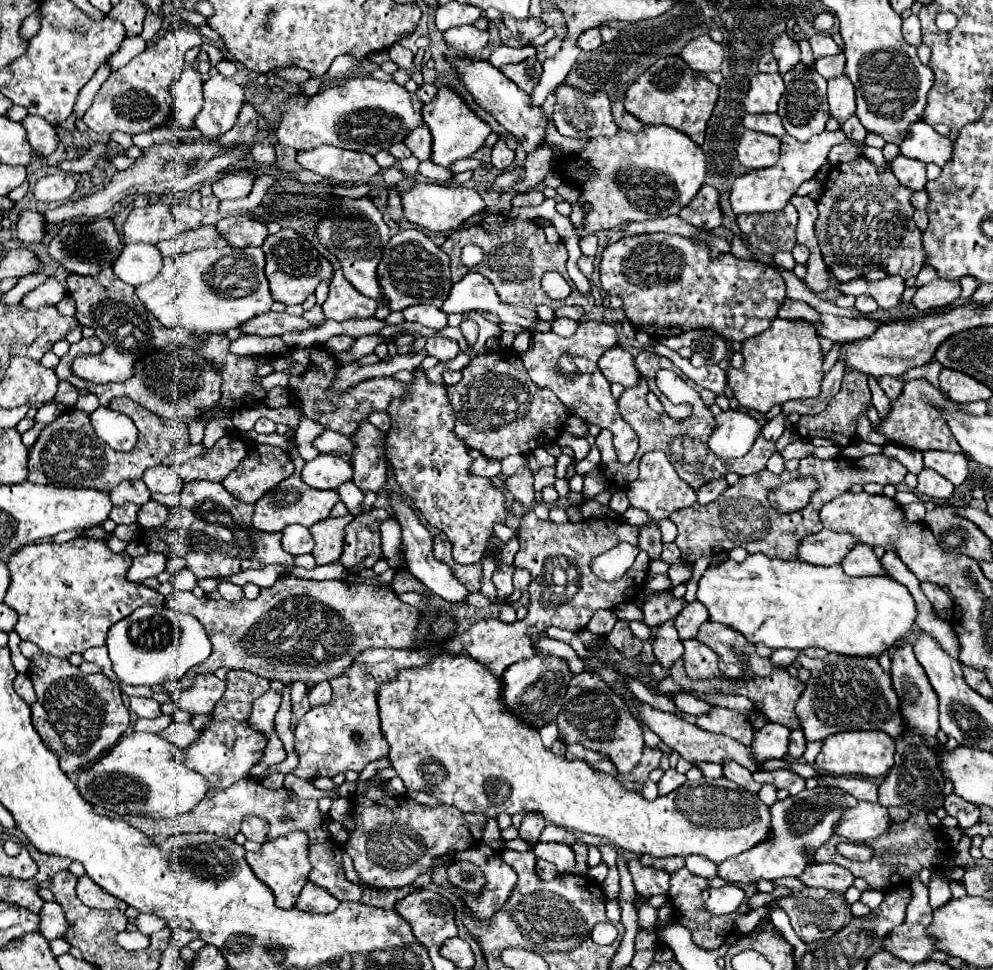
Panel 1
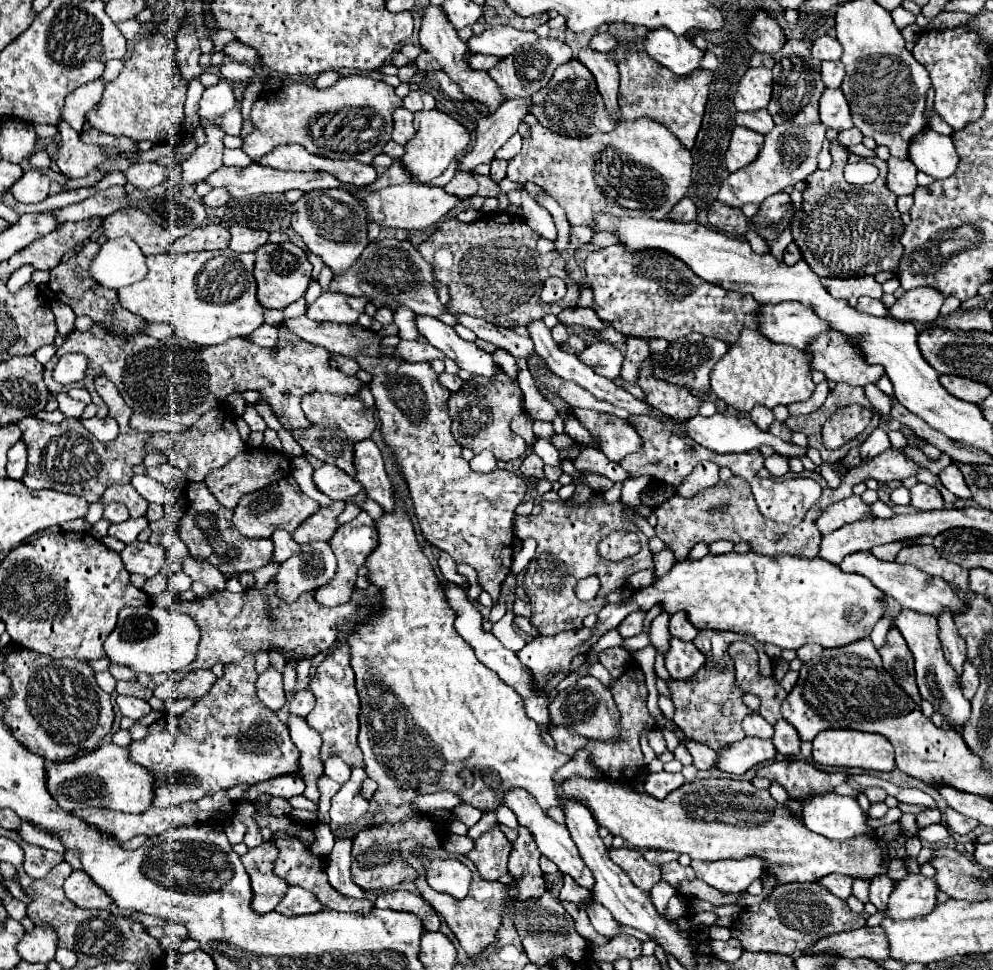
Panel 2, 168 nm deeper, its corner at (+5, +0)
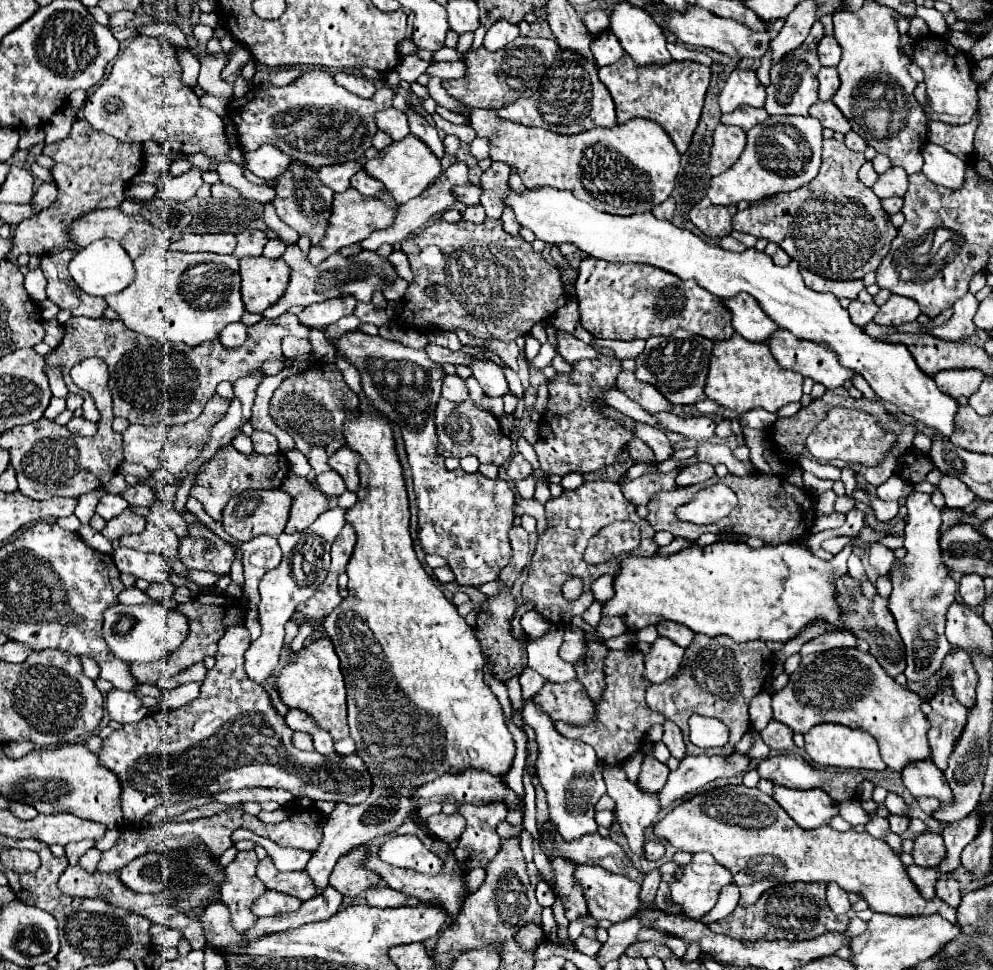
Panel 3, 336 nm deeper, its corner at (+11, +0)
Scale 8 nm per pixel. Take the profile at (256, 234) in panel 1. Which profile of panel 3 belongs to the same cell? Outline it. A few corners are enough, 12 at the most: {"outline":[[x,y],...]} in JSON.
{"outline":[[263,231],[237,233],[235,255],[257,257],[267,243]]}

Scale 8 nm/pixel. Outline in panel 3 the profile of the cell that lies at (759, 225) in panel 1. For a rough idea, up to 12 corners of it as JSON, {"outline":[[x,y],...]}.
{"outline":[[707,197],[689,219],[707,237],[731,233],[735,205],[713,205]]}

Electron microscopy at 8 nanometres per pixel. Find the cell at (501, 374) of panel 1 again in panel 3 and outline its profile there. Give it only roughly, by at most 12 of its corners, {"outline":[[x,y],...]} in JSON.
{"outline":[[439,399],[435,425],[443,457],[475,455],[503,465],[501,441],[491,411],[471,399]]}

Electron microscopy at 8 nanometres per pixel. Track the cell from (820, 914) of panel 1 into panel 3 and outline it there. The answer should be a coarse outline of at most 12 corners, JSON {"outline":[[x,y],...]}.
{"outline":[[787,883],[709,925],[741,941],[845,931],[825,883]]}

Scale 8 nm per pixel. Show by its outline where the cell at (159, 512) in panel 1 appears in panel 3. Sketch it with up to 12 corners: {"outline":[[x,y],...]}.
{"outline":[[137,483],[123,497],[131,507],[149,507],[153,491]]}

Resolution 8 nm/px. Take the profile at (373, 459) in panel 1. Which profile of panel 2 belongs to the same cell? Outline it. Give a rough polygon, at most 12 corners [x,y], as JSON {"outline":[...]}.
{"outline":[[303,395],[305,453],[355,475],[353,445],[371,437],[357,395]]}

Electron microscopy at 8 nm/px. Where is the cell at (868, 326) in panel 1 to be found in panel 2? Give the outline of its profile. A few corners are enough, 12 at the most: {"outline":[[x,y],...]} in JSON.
{"outline":[[799,303],[759,307],[757,331],[805,349],[829,323]]}

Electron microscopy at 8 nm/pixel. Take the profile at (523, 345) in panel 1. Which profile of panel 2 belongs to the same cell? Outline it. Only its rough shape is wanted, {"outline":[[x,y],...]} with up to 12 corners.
{"outline":[[524,359],[518,384],[532,419],[554,419],[556,408],[535,387]]}

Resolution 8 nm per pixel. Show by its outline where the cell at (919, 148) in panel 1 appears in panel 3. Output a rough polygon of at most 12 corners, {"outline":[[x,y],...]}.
{"outline":[[925,141],[921,173],[943,187],[963,183],[965,161]]}

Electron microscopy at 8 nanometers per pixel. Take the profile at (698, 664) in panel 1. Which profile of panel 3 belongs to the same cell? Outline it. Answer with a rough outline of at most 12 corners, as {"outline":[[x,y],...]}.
{"outline":[[657,637],[645,657],[645,677],[663,683],[675,677],[685,649]]}

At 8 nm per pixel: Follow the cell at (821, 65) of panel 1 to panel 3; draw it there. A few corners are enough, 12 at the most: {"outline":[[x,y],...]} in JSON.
{"outline":[[821,67],[819,99],[831,99],[839,87],[837,69]]}

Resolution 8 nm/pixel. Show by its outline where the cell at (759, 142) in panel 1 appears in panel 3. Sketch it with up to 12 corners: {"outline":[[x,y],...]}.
{"outline":[[717,125],[709,171],[721,175],[741,157],[741,127]]}

